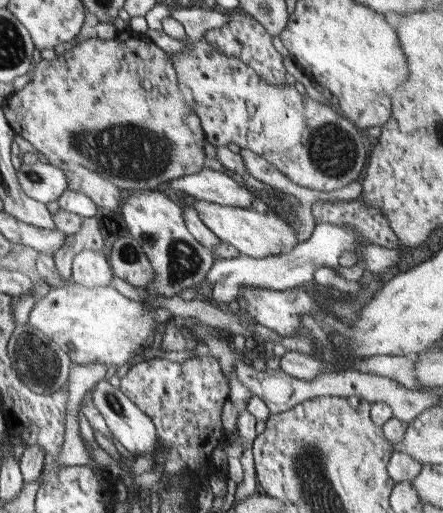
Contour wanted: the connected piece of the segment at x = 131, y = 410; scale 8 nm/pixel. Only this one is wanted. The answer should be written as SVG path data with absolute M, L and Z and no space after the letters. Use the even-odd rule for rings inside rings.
M105 378L97 383L92 395L92 404L97 406L107 422L110 437L121 449L126 449L130 454L143 456L143 454L155 454L159 438L154 421L140 410L132 400L120 389L114 388L110 381Z

